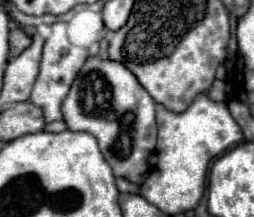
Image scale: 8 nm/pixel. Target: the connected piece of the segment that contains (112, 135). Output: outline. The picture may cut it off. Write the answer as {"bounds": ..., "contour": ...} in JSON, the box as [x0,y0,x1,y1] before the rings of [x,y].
{"bounds":[63,57,157,185],"contour":[[[89,57],[63,101],[63,121],[69,131],[85,131],[99,141],[99,149],[115,177],[125,177],[141,185],[147,179],[147,157],[155,149],[157,139],[153,103],[151,95],[125,65],[111,59]]]}

